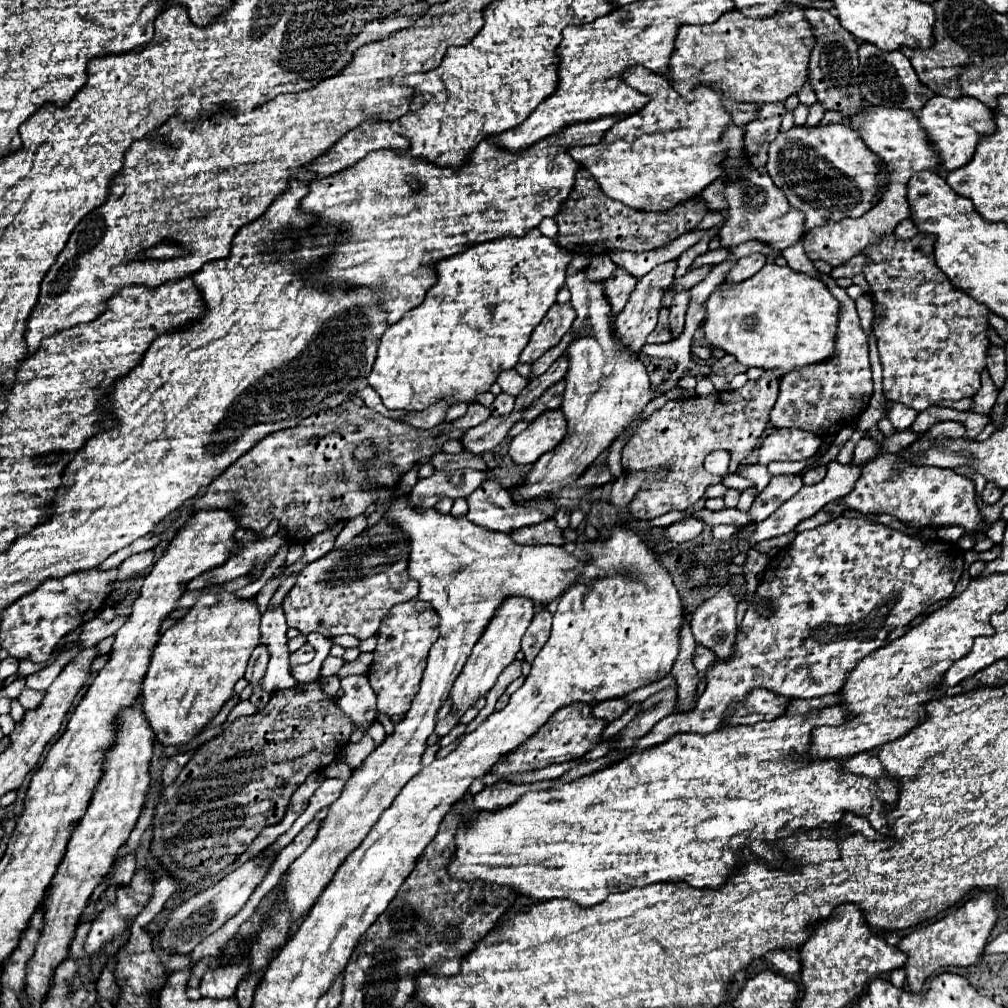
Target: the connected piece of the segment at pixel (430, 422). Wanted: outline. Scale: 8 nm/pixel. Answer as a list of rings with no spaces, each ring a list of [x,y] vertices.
[[[437,403],[435,407],[427,407],[427,411],[407,415],[407,417],[401,419],[401,421],[411,423],[413,427],[419,427],[419,429],[431,429],[431,427],[439,425],[439,421],[445,419],[449,407],[451,407],[451,403]]]

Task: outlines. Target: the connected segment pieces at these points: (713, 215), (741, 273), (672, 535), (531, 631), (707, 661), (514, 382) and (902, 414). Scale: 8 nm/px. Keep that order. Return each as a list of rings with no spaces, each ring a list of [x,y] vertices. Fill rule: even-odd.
[[[709,211],[709,213],[703,217],[703,221],[699,223],[699,227],[697,227],[697,229],[709,229],[709,227],[715,227],[715,225],[719,225],[721,221],[723,221],[723,213]]]
[[[753,253],[753,255],[747,255],[747,257],[740,258],[731,268],[731,271],[727,273],[725,281],[729,281],[729,283],[745,281],[745,279],[753,277],[765,263],[767,263],[767,257],[761,255],[761,253]]]
[[[687,517],[687,519],[681,519],[681,521],[673,523],[671,527],[667,527],[665,537],[671,541],[677,541],[677,543],[685,543],[685,541],[695,539],[703,531],[703,527],[705,527],[703,519]]]
[[[539,607],[523,635],[521,641],[521,651],[525,655],[525,661],[533,661],[541,647],[547,643],[551,633],[551,613],[547,607]]]
[[[697,645],[697,647],[695,647],[695,655],[693,655],[693,657],[695,657],[693,663],[695,668],[698,671],[703,671],[709,667],[713,661],[715,661],[715,657],[717,657],[717,655],[715,655],[711,649],[707,649],[707,647],[703,647],[703,645]]]
[[[511,369],[511,371],[503,371],[503,375],[499,375],[497,385],[503,389],[503,393],[517,397],[523,391],[523,387],[527,387],[527,379],[523,379],[515,369]]]
[[[893,403],[893,427],[897,431],[911,427],[911,423],[915,421],[915,417],[917,417],[915,409],[911,409],[911,407],[903,405],[903,403]]]

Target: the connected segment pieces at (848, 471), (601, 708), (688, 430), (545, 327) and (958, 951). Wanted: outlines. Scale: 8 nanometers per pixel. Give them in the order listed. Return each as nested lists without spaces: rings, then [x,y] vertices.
[[[829,461],[829,463],[827,463],[827,477],[825,477],[821,483],[817,483],[817,485],[803,485],[801,491],[799,491],[795,497],[791,497],[789,501],[785,501],[785,503],[783,503],[773,515],[769,515],[763,523],[757,523],[757,527],[755,527],[755,531],[751,533],[749,541],[751,541],[751,543],[757,543],[757,541],[763,541],[763,539],[771,539],[771,537],[777,537],[777,535],[783,535],[783,533],[793,531],[799,521],[815,515],[815,513],[817,513],[821,507],[825,507],[827,503],[831,503],[831,501],[847,495],[847,493],[853,489],[855,481],[859,479],[859,473],[861,473],[861,465],[851,467],[851,465],[841,465],[841,463],[837,463],[837,461]]]
[[[611,699],[611,701],[607,701],[607,703],[595,705],[595,707],[593,707],[593,715],[599,717],[599,719],[613,721],[613,719],[621,717],[621,715],[627,711],[629,705],[631,705],[631,703],[627,703],[627,701],[623,701],[623,699]]]
[[[765,371],[761,379],[757,381],[747,381],[735,397],[735,391],[723,391],[715,395],[715,401],[711,401],[711,397],[693,397],[689,401],[667,401],[661,409],[653,411],[649,417],[641,417],[637,415],[637,419],[633,419],[633,423],[629,425],[629,429],[633,429],[633,435],[627,437],[627,443],[622,450],[621,463],[624,473],[629,471],[637,471],[637,469],[647,469],[647,471],[659,471],[659,469],[667,468],[669,470],[667,477],[659,479],[659,481],[649,481],[643,483],[641,489],[637,491],[635,499],[629,503],[629,511],[637,517],[637,519],[655,519],[659,515],[665,515],[669,511],[685,511],[689,509],[695,501],[699,501],[707,489],[707,485],[719,483],[721,477],[719,475],[711,475],[707,473],[703,466],[703,461],[707,457],[709,451],[715,449],[725,449],[728,453],[747,453],[751,449],[755,449],[759,445],[759,437],[763,435],[767,423],[769,423],[769,411],[773,407],[773,403],[777,401],[777,393],[779,393],[779,379],[773,371]]]
[[[555,303],[531,333],[531,341],[521,353],[521,363],[533,363],[545,351],[555,347],[563,339],[563,335],[569,331],[573,319],[575,319],[575,311],[571,309],[569,303],[567,305]]]
[[[979,891],[963,905],[951,909],[945,917],[929,923],[925,927],[917,927],[909,935],[905,935],[897,947],[907,955],[905,975],[907,975],[907,989],[919,993],[927,977],[931,977],[941,967],[969,967],[979,961],[983,947],[987,945],[987,937],[997,921],[995,913],[995,891]]]

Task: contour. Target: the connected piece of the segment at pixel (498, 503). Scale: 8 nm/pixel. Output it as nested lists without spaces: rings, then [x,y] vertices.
[[[485,480],[467,497],[467,519],[479,527],[511,533],[525,525],[547,519],[539,509],[527,509],[513,501],[510,493],[496,480]]]

